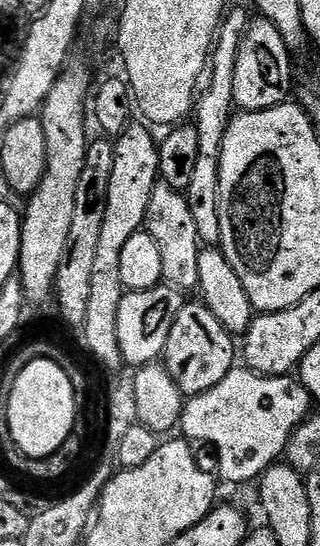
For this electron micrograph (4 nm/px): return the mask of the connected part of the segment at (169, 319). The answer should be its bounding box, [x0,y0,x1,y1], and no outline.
[118,284,186,368]

